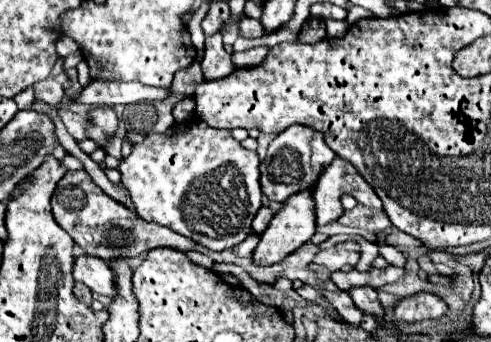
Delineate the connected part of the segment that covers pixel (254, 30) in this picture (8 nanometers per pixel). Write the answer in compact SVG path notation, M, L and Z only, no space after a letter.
M240 17L240 21L238 21L238 25L240 25L240 35L242 37L262 37L264 35L264 27L262 27L262 23L258 21L258 19L250 19L250 17Z

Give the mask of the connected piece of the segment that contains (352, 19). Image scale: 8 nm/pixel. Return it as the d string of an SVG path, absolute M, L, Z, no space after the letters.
M353 6L347 13L346 20L348 21L349 25L354 25L356 21L364 18L374 17L374 15L370 12L367 12L366 9L358 6Z

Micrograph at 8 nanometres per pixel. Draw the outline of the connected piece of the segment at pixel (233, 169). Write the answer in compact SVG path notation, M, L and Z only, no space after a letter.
M188 121L164 133L150 133L122 159L118 171L144 221L164 225L208 251L224 251L248 237L250 223L262 207L258 165L256 151L244 149L230 131Z

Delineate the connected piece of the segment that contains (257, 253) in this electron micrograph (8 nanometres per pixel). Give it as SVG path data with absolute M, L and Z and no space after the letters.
M304 189L304 193L296 193L296 197L288 197L282 209L272 217L268 229L262 233L258 247L254 249L254 263L256 265L272 265L282 261L300 245L308 243L310 237L316 233L316 211L312 201L312 189Z

